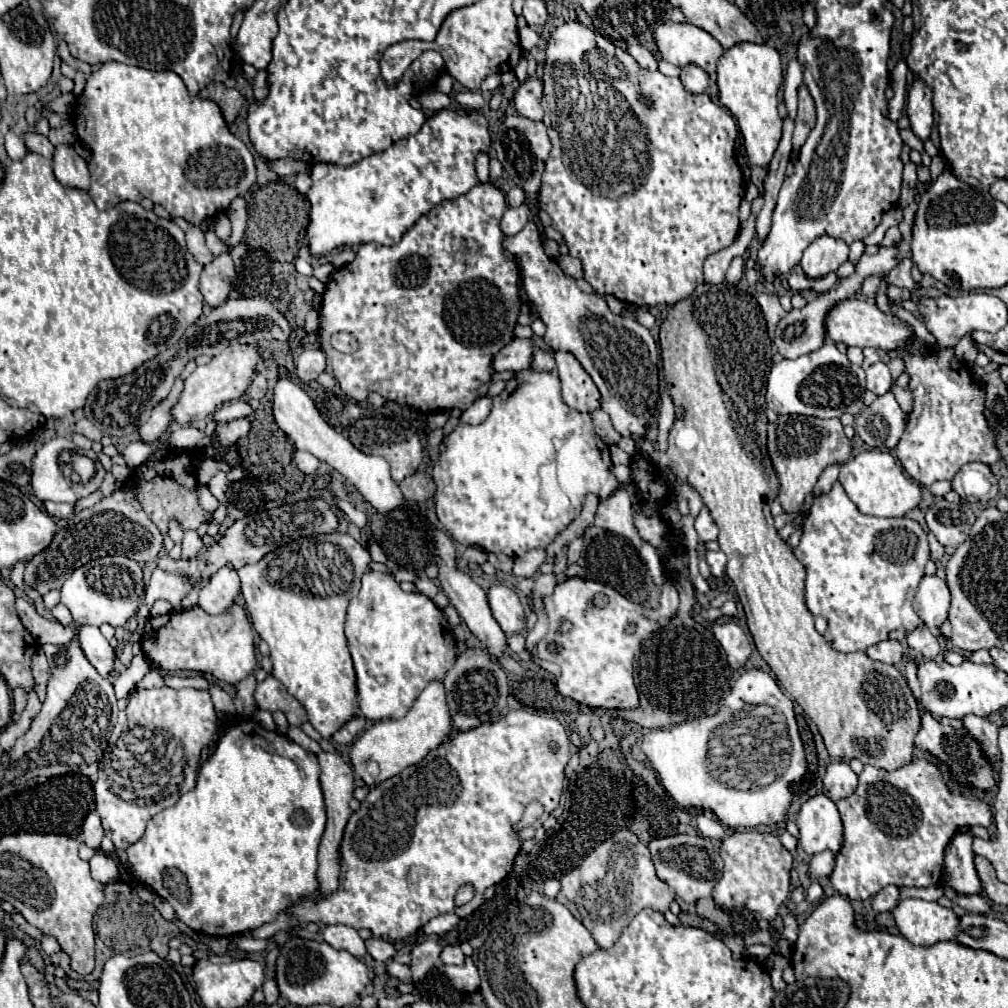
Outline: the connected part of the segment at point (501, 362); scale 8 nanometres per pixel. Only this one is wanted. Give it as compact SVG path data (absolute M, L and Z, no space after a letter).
M513 339L495 355L491 367L493 375L503 373L503 371L521 371L531 365L531 353L533 353L533 343L531 339Z

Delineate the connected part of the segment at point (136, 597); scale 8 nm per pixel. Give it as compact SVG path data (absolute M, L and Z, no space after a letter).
M123 555L93 559L91 563L73 571L73 575L61 587L61 603L71 611L77 625L101 627L103 623L109 623L115 629L123 627L137 613L143 595L143 571L137 561Z

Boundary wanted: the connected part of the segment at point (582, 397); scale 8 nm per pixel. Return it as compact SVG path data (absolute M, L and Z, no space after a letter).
M557 351L555 361L563 385L563 401L575 411L593 413L601 405L601 395L593 379L571 353Z

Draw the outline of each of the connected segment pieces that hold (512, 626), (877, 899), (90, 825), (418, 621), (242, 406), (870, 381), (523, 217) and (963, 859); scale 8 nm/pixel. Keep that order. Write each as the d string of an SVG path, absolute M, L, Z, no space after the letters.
M491 585L487 591L487 603L499 627L511 635L525 629L525 613L519 595L505 585Z
M887 885L883 887L871 901L871 907L875 913L883 913L883 911L891 911L899 901L899 889L895 885Z
M89 813L83 821L83 827L81 827L81 841L97 851L101 845L101 839L103 839L103 827L101 827L99 815Z
M367 571L363 575L361 591L349 601L347 607L345 633L357 675L357 705L359 711L371 721L401 719L413 705L415 697L423 691L423 687L433 679L443 679L443 675L455 661L453 633L447 627L445 615L441 617L441 611L435 609L435 603L429 597L421 593L405 593L399 583L387 573Z
M237 399L231 403L224 404L218 409L213 418L218 422L227 421L227 419L241 419L241 417L249 417L253 415L253 407L245 401L245 399Z
M875 363L867 371L867 389L873 391L875 395L885 395L891 389L891 373L885 363Z
M521 205L521 207L509 207L505 211L505 215L501 217L501 231L505 233L505 237L511 237L511 235L517 235L525 223L529 219L529 207L527 205Z
M957 833L951 839L943 861L943 887L951 887L961 895L983 893L981 879L973 865L971 839L969 833Z

